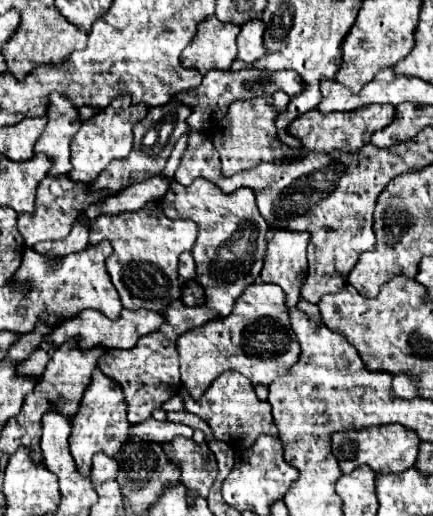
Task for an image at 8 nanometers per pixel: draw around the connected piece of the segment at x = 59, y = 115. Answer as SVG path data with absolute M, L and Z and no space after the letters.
M59 94L51 96L49 104L49 124L39 136L35 144L35 152L43 152L51 158L53 166L49 170L51 176L69 174L71 172L71 160L69 160L69 142L79 130L77 120L77 108L65 100L59 98Z

